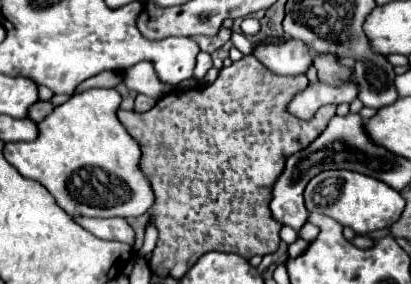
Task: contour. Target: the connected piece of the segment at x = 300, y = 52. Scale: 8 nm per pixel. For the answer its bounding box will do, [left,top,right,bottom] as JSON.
[252,38,312,76]

